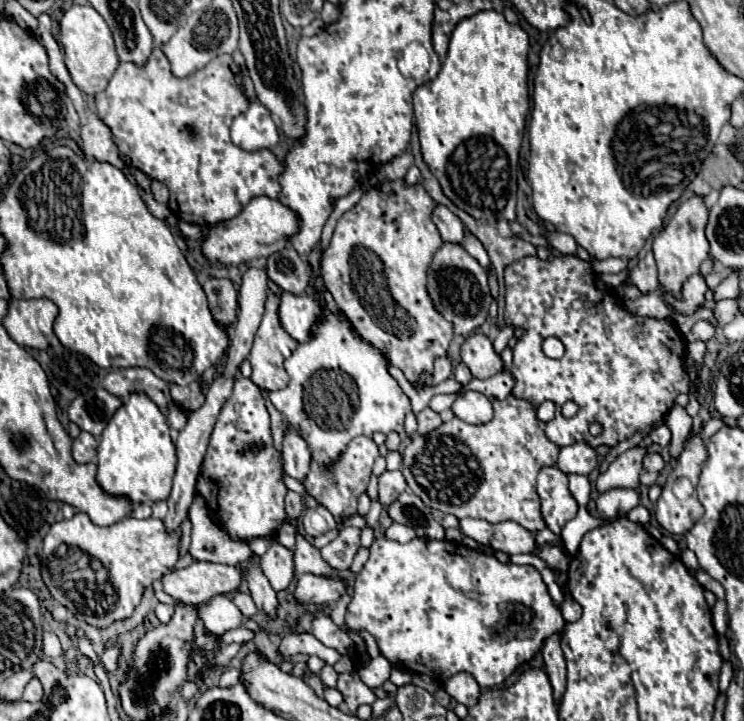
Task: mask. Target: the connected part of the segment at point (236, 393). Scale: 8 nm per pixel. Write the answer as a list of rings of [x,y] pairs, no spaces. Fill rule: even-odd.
[[[238,375],[232,395],[218,413],[196,481],[196,495],[204,497],[208,509],[236,541],[272,537],[278,525],[286,521],[284,497],[288,489],[282,481],[282,457],[274,449],[270,415],[264,403],[264,393],[248,377]]]

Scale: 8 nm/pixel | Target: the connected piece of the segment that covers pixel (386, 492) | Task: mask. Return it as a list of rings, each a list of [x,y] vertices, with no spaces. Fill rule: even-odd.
[[[384,471],[378,477],[378,491],[380,491],[380,503],[382,509],[388,511],[390,505],[406,491],[406,481],[400,471]]]

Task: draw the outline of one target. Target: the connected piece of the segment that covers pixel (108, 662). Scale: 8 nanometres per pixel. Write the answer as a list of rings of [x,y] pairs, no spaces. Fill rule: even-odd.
[[[110,647],[104,651],[104,655],[100,657],[100,663],[104,665],[106,671],[114,671],[116,669],[116,663],[118,663],[118,649]]]

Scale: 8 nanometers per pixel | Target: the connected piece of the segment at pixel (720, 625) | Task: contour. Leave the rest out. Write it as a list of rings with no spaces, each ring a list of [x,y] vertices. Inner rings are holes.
[[[720,599],[720,605],[712,609],[714,611],[714,627],[718,631],[718,635],[726,635],[728,631],[728,609],[726,609],[726,601]]]

